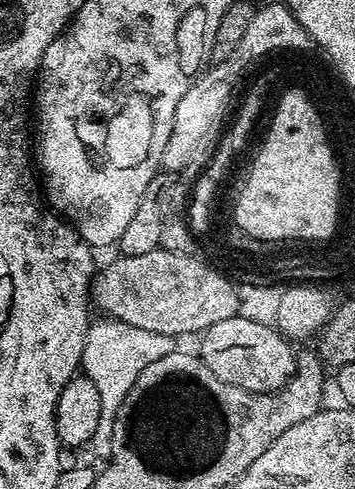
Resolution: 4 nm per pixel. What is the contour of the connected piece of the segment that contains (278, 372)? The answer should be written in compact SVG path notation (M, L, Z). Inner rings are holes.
M239 313L228 317L228 321L216 321L216 325L208 328L201 336L202 351L200 350L200 358L204 361L204 365L208 365L208 369L212 369L212 373L216 373L216 377L220 377L222 383L236 385L245 391L279 391L294 375L296 351L290 348L293 346L288 342L286 336L271 324L270 328L266 323L257 323L254 319L245 319L244 315Z

